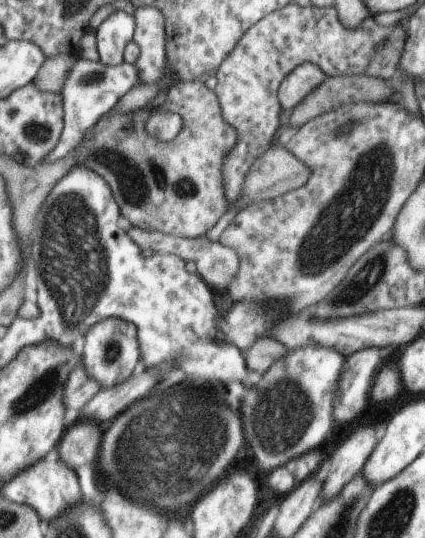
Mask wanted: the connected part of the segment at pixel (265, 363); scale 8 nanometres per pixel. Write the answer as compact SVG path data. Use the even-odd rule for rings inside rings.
M265 336L252 343L251 349L247 351L247 363L255 378L265 375L273 367L273 363L285 355L285 351L287 347L271 337Z

